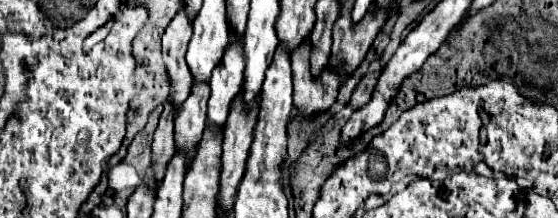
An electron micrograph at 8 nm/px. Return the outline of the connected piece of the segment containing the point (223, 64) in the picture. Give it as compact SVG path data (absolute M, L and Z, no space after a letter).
M235 42L227 46L225 56L221 58L219 66L215 66L213 78L209 82L211 86L211 98L209 98L209 110L207 110L207 124L225 126L225 120L229 116L231 102L241 92L243 84L243 44Z

